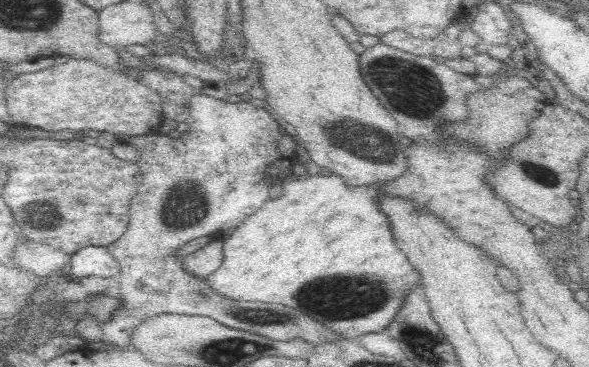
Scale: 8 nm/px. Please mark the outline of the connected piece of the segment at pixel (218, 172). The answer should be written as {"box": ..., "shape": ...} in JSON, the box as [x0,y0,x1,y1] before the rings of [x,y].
{"box":[100,91,345,348],"shape":[[[200,91],[195,92],[186,104],[190,113],[186,121],[188,132],[183,133],[178,140],[172,140],[167,135],[159,135],[158,131],[153,131],[147,135],[131,136],[130,140],[123,141],[143,151],[139,159],[139,165],[143,169],[143,185],[137,197],[131,201],[131,217],[127,233],[119,241],[107,247],[120,267],[120,275],[117,277],[120,292],[117,297],[118,306],[111,312],[112,316],[100,325],[102,339],[113,341],[117,345],[127,345],[131,329],[135,329],[139,323],[143,323],[149,317],[159,313],[189,313],[189,315],[209,315],[211,319],[219,321],[221,325],[227,325],[229,329],[248,331],[271,341],[285,343],[300,339],[309,343],[311,348],[322,347],[324,343],[338,345],[345,337],[295,309],[283,305],[267,305],[259,301],[245,303],[245,301],[217,297],[207,285],[201,283],[201,279],[195,279],[195,276],[184,271],[180,264],[181,259],[175,260],[175,251],[185,246],[189,239],[211,237],[215,233],[239,227],[249,215],[261,209],[263,203],[269,199],[265,197],[263,174],[271,173],[274,177],[283,177],[284,173],[289,171],[289,167],[295,164],[295,161],[291,162],[288,159],[297,158],[293,136],[282,131],[278,119],[267,107],[257,108],[244,100],[233,104],[226,102],[225,99],[211,98]]]}

